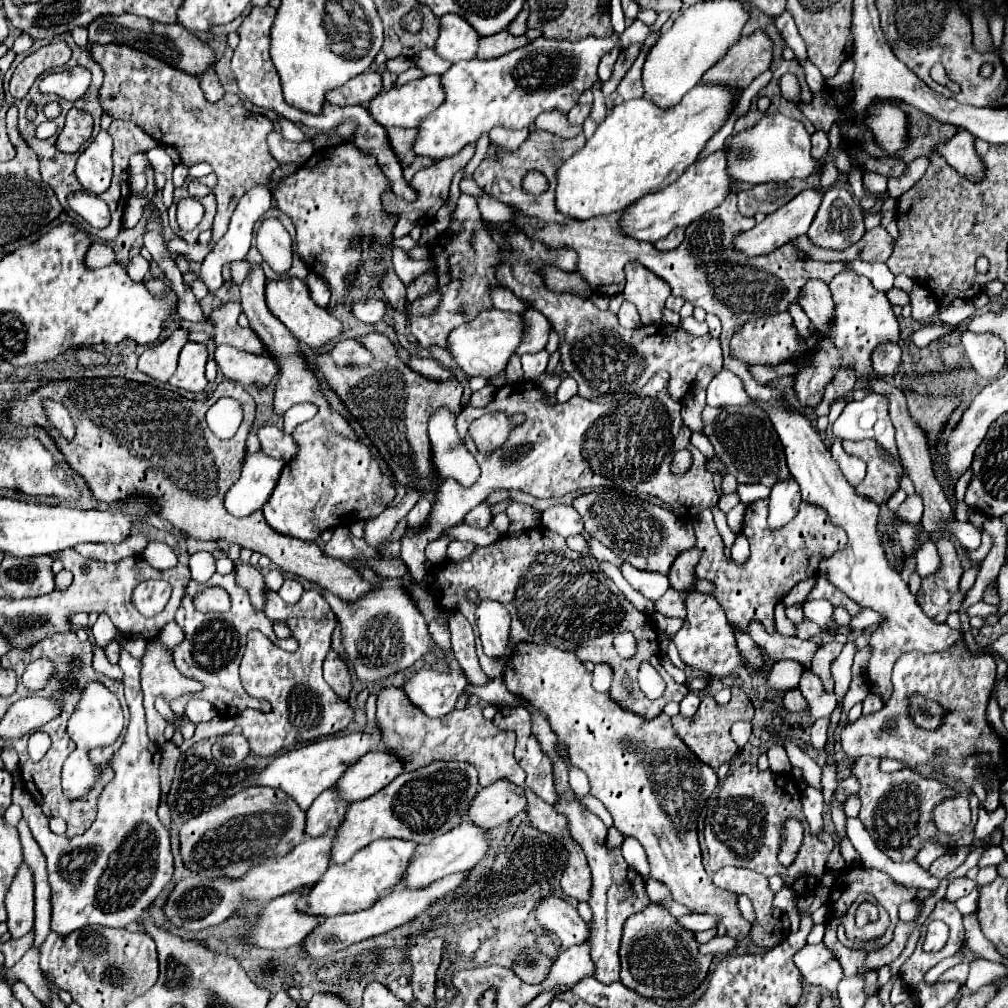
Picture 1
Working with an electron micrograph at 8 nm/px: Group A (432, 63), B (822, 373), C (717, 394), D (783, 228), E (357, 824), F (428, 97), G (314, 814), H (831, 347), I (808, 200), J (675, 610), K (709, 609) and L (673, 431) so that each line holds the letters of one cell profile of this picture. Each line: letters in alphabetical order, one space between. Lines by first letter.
A
B H
C
D I
E
F
G
J
K
L

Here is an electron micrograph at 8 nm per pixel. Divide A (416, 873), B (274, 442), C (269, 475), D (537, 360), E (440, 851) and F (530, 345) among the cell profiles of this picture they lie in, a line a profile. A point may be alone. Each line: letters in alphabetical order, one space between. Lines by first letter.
A E
B
C
D
F

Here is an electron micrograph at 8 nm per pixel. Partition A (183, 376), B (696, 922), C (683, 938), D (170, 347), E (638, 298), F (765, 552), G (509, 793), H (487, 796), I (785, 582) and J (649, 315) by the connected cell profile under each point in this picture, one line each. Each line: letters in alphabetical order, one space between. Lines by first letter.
A
B
C
D
E J
F I
G H

